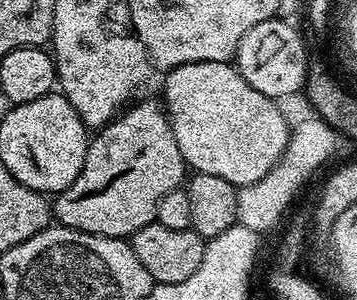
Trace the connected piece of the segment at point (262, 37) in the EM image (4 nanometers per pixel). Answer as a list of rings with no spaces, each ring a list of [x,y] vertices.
[[[280,19],[258,22],[258,26],[254,26],[246,38],[242,38],[234,57],[235,67],[242,79],[250,82],[254,90],[273,98],[292,96],[303,89],[310,59],[310,53],[304,49],[303,38],[286,21]]]

